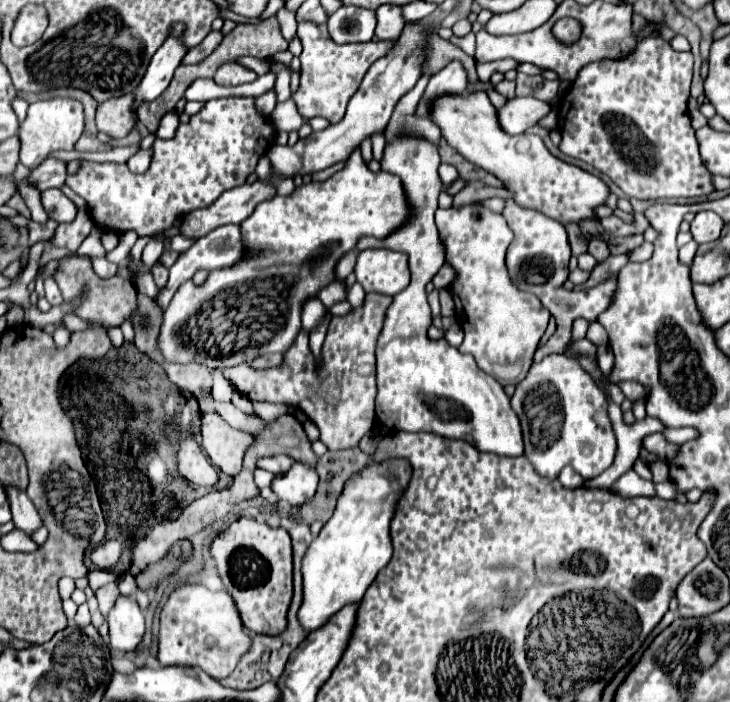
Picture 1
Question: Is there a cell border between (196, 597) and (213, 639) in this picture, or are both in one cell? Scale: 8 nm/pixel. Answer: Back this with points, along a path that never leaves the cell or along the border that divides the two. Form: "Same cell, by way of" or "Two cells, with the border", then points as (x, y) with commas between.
Same cell, by way of (208, 618)

